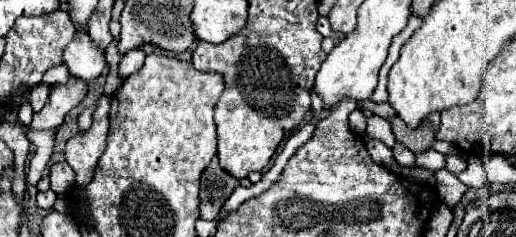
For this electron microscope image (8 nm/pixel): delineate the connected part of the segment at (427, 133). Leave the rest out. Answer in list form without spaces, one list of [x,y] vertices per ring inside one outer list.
[[[437,112],[429,114],[429,118],[423,120],[417,128],[409,128],[407,124],[401,122],[399,116],[393,116],[389,122],[393,126],[393,134],[397,142],[401,142],[403,146],[407,146],[411,152],[417,154],[429,150],[431,144],[435,142],[435,130],[439,128],[439,114]]]

